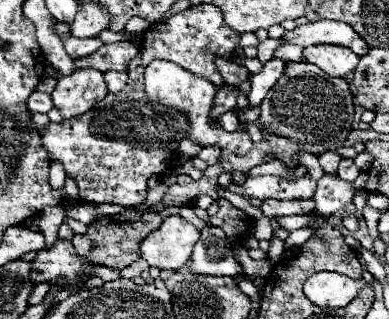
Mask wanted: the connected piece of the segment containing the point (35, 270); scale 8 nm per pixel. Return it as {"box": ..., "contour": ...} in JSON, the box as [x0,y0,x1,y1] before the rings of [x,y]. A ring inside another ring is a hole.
{"box":[31,238,95,290],"contour":[[[59,238],[51,248],[37,252],[37,258],[31,262],[31,282],[49,282],[63,290],[75,290],[91,278],[83,274],[87,266],[95,264],[81,258],[69,240]]]}

